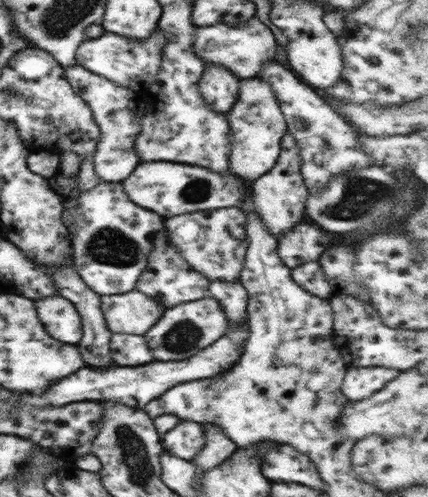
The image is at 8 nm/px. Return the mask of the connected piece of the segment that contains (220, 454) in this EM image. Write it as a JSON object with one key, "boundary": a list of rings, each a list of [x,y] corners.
{"boundary":[[[215,424],[202,425],[206,443],[199,453],[192,459],[192,463],[200,473],[205,473],[208,469],[217,467],[225,461],[237,448],[236,443],[227,437],[227,434]]]}

